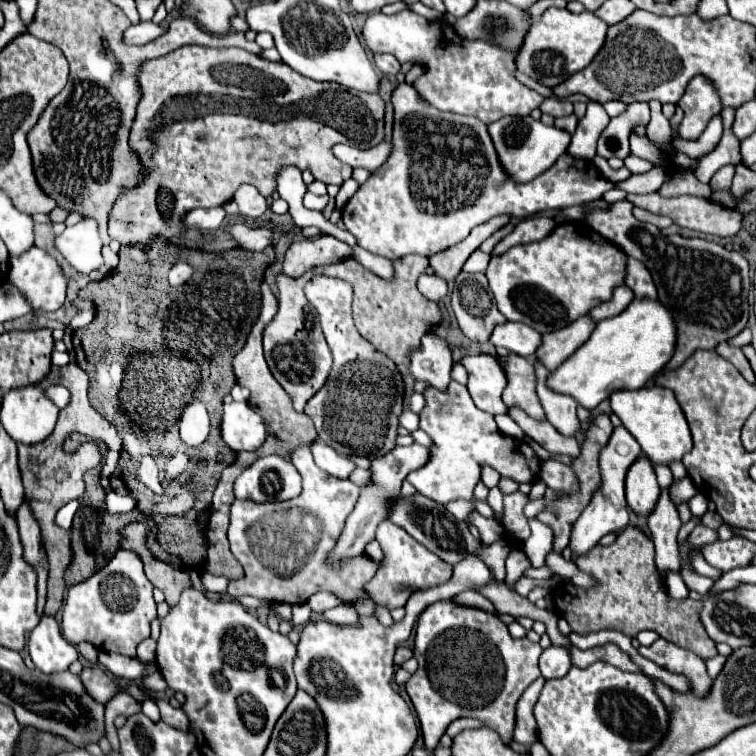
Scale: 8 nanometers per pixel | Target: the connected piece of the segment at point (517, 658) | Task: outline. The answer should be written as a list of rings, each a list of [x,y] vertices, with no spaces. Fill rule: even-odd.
[[[441,600],[419,616],[413,652],[419,668],[407,680],[407,694],[419,716],[429,752],[435,750],[447,726],[463,716],[485,722],[505,744],[513,740],[515,704],[525,688],[541,676],[537,660],[543,650],[539,644],[511,638],[497,614]]]

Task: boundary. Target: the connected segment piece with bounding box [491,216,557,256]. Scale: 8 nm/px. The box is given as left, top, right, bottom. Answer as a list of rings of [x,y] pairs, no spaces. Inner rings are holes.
[[[533,216],[533,218],[525,218],[521,220],[515,230],[505,236],[491,252],[491,256],[501,256],[503,252],[507,252],[511,246],[523,244],[523,242],[533,242],[533,240],[541,240],[545,236],[549,236],[555,230],[555,220],[547,218],[547,216]]]

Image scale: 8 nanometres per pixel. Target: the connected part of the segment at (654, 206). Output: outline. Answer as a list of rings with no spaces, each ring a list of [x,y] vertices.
[[[653,192],[653,194],[627,194],[627,198],[637,206],[637,208],[643,208],[643,210],[649,210],[653,214],[661,214],[661,216],[669,216],[673,218],[673,222],[681,228],[689,228],[689,230],[695,230],[695,232],[701,232],[701,234],[711,234],[711,236],[719,236],[719,238],[729,238],[729,236],[735,236],[741,226],[743,226],[743,216],[737,212],[737,210],[729,210],[729,208],[723,208],[711,200],[705,200],[705,198],[699,198],[699,196],[673,196],[673,198],[663,198],[659,192]]]

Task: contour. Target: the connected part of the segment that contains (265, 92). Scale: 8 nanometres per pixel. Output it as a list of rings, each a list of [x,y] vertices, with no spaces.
[[[183,46],[179,50],[173,50],[167,56],[161,58],[153,58],[147,60],[137,76],[141,88],[143,88],[143,98],[137,106],[137,118],[133,122],[131,128],[131,138],[129,144],[131,148],[139,154],[141,162],[147,168],[147,176],[145,176],[145,184],[141,184],[139,188],[127,190],[123,194],[119,194],[113,210],[111,210],[111,218],[109,218],[109,236],[119,240],[121,244],[147,244],[151,240],[151,236],[165,236],[169,240],[173,240],[177,236],[177,240],[195,240],[201,242],[201,232],[193,230],[187,234],[179,234],[181,232],[181,218],[193,210],[193,208],[201,207],[218,207],[233,198],[235,190],[239,188],[239,184],[249,182],[253,186],[257,186],[261,190],[261,194],[265,198],[269,198],[275,188],[275,176],[283,166],[295,166],[301,172],[309,170],[315,180],[323,180],[325,184],[343,184],[345,180],[351,178],[353,168],[349,164],[343,164],[339,158],[335,158],[335,154],[331,152],[331,148],[335,144],[349,144],[349,146],[357,146],[357,148],[373,148],[377,146],[383,138],[385,138],[385,102],[377,96],[377,94],[367,94],[367,92],[357,92],[351,88],[345,88],[341,84],[333,84],[333,82],[315,82],[309,80],[297,72],[293,72],[287,64],[283,62],[269,62],[265,58],[259,58],[255,54],[249,54],[241,48],[205,48],[205,46]]]

